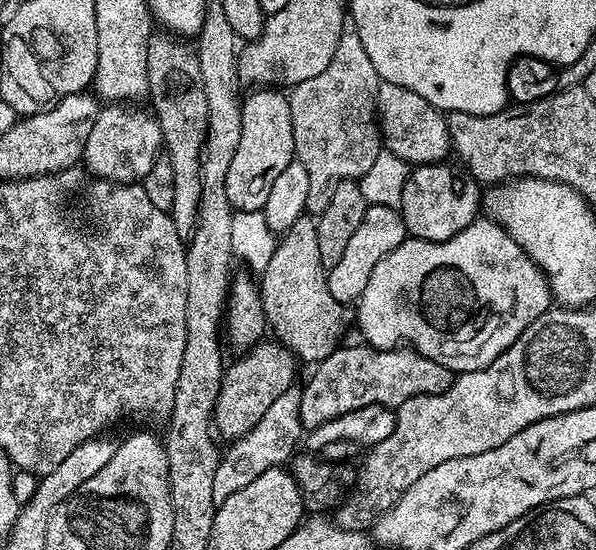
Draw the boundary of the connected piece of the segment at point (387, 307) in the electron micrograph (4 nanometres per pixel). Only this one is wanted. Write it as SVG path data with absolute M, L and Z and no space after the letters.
M478 217L470 225L466 225L466 229L462 229L460 233L446 241L435 243L409 237L402 245L398 245L398 249L394 249L394 253L382 257L382 261L378 261L378 265L374 265L374 273L370 273L370 281L366 281L366 293L362 293L360 302L355 308L354 319L356 323L360 322L360 331L364 334L363 342L367 346L387 349L407 345L412 350L430 357L430 361L438 361L438 365L442 365L446 370L463 373L489 367L502 352L510 349L510 345L514 345L514 341L518 341L522 332L538 317L542 317L542 313L546 313L553 303L552 293L548 289L548 279L540 266L524 252L522 245L518 241L514 241L514 237L510 237L505 227L501 223L497 223L495 219Z

